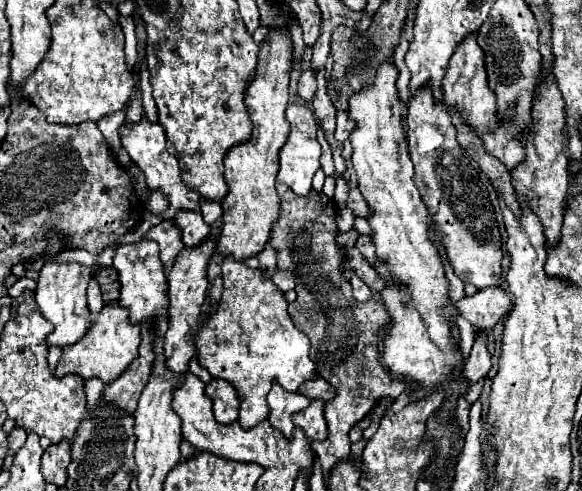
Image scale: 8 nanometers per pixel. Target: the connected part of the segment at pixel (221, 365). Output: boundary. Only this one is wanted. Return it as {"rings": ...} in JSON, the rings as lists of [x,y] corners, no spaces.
{"rings":[[[230,256],[223,260],[222,279],[224,292],[220,298],[220,304],[214,312],[204,314],[200,322],[200,330],[196,330],[196,336],[194,336],[196,358],[200,366],[204,366],[214,378],[224,378],[236,388],[240,396],[238,422],[244,428],[252,428],[268,418],[266,394],[270,392],[272,380],[280,382],[288,392],[296,392],[304,380],[310,380],[316,376],[316,366],[308,358],[308,336],[304,336],[290,320],[286,312],[288,302],[284,300],[284,294],[274,286],[272,280],[264,278],[260,270],[252,270],[244,262],[236,262]]]}

